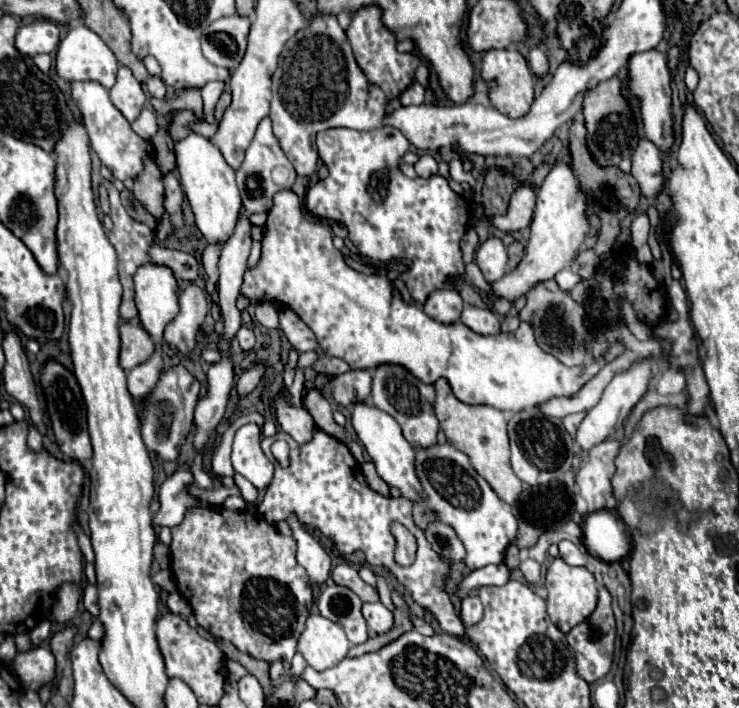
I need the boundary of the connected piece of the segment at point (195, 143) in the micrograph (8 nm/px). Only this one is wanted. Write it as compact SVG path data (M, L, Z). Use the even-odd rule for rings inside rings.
M189 134L187 138L179 140L175 144L175 154L177 154L177 168L181 174L181 186L193 208L197 228L201 230L201 234L209 244L223 246L233 234L241 210L241 196L235 184L235 170L225 162L219 148L215 148L201 134Z

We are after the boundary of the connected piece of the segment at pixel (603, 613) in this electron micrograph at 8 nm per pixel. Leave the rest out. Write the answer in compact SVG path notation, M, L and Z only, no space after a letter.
M605 586L599 588L599 602L597 602L597 608L593 610L593 614L587 620L583 620L581 624L577 624L575 628L571 628L571 632L567 632L567 642L569 642L571 650L575 652L577 674L583 680L595 682L609 672L611 662L613 662L613 646L615 646L615 616L611 610L611 594Z

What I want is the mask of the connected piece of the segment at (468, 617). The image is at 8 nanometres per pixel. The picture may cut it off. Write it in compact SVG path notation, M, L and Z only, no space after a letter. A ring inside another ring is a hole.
M467 596L461 602L461 620L465 626L473 626L483 618L483 604L477 596Z

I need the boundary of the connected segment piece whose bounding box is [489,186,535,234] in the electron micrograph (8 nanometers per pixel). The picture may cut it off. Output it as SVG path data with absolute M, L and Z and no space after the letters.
M523 186L513 194L513 210L507 212L505 216L491 216L489 220L495 228L509 234L529 226L533 218L533 210L535 210L535 192Z

